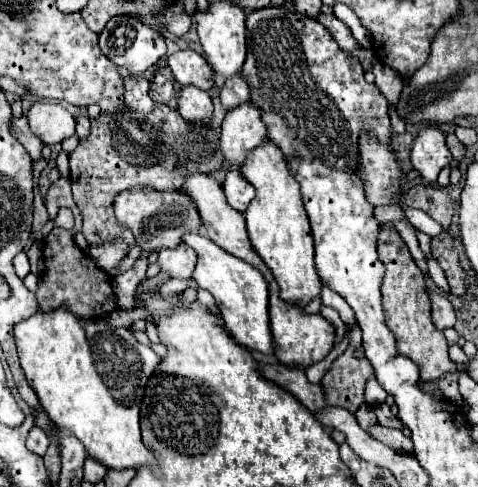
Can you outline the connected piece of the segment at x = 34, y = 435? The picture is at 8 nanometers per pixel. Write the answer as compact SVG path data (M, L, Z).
M34 426L34 428L30 430L30 434L28 434L26 448L28 448L30 452L34 452L34 454L44 456L46 450L48 450L48 446L50 446L50 442L48 442L48 436L44 434L44 430L40 430L38 426Z

